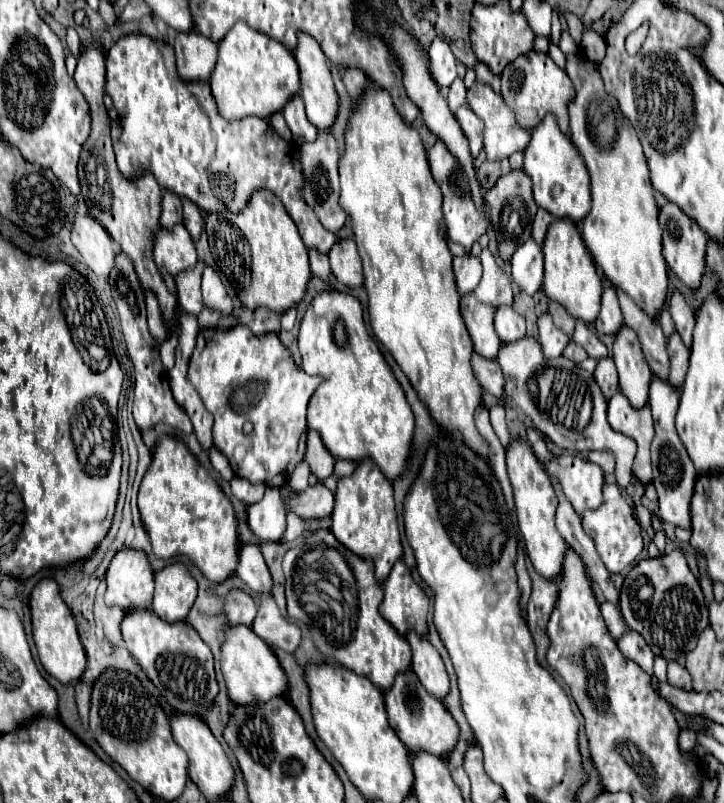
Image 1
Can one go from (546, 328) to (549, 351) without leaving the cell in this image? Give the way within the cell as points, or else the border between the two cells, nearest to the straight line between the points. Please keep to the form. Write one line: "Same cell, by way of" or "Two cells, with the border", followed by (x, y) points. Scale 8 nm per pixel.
Same cell, by way of (548, 338)

